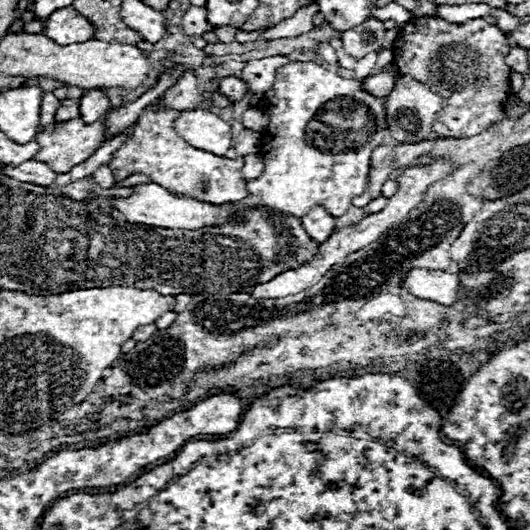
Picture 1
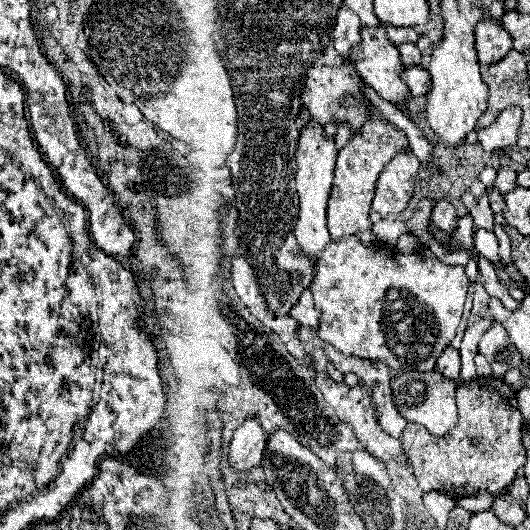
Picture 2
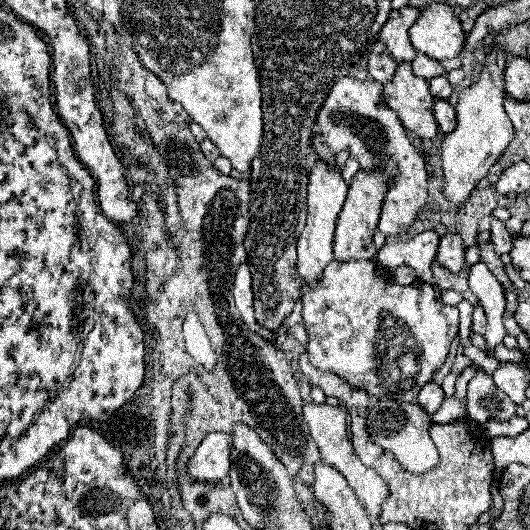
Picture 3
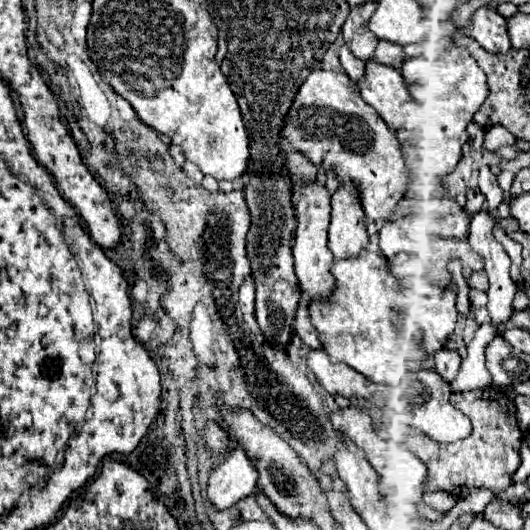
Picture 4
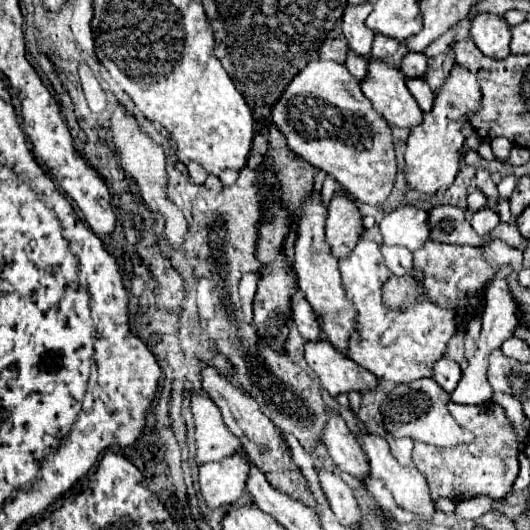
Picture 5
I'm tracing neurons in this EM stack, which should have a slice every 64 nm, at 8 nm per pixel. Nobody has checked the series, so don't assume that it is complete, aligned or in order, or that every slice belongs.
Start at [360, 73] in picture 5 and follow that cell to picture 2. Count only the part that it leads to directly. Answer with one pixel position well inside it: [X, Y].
[346, 34]

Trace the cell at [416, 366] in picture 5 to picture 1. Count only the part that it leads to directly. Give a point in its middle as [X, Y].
[321, 131]

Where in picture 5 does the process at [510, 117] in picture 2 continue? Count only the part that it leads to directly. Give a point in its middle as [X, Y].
[501, 147]

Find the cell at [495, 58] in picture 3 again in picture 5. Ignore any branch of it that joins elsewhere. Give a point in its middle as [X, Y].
[433, 151]

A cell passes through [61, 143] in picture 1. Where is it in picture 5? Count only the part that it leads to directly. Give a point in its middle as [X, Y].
[384, 86]

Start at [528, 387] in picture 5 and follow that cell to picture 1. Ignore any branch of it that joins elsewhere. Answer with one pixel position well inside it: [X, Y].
[358, 41]

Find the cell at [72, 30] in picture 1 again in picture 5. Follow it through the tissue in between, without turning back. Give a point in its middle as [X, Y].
[491, 33]

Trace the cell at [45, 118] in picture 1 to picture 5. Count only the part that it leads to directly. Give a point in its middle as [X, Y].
[384, 47]

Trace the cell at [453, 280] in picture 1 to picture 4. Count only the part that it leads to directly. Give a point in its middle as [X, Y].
[236, 478]

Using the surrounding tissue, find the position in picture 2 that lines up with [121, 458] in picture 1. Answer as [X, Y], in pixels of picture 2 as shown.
[64, 139]

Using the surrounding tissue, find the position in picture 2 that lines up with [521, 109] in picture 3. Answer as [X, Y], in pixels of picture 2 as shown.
[494, 65]

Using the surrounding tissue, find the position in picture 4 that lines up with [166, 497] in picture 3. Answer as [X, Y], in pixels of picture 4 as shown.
[202, 517]

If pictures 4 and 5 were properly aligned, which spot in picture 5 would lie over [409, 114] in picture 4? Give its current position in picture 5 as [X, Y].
[407, 106]

